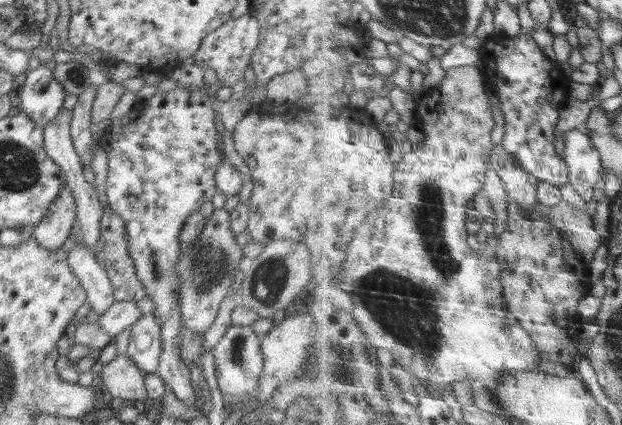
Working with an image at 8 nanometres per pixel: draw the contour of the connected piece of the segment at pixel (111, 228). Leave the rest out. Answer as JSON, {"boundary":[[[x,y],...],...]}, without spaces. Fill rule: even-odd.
{"boundary":[[[105,212],[100,225],[100,241],[92,250],[111,281],[114,300],[138,301],[145,298],[146,290],[136,275],[123,219],[117,213]]]}

